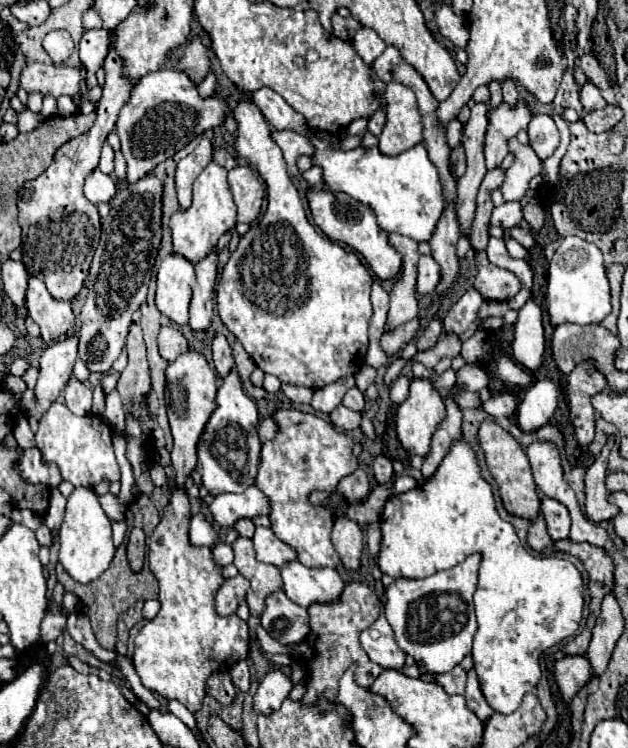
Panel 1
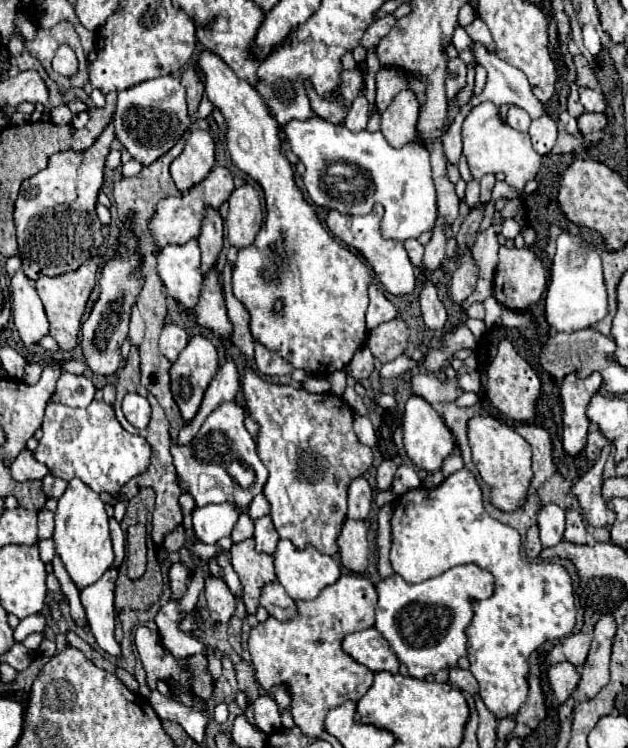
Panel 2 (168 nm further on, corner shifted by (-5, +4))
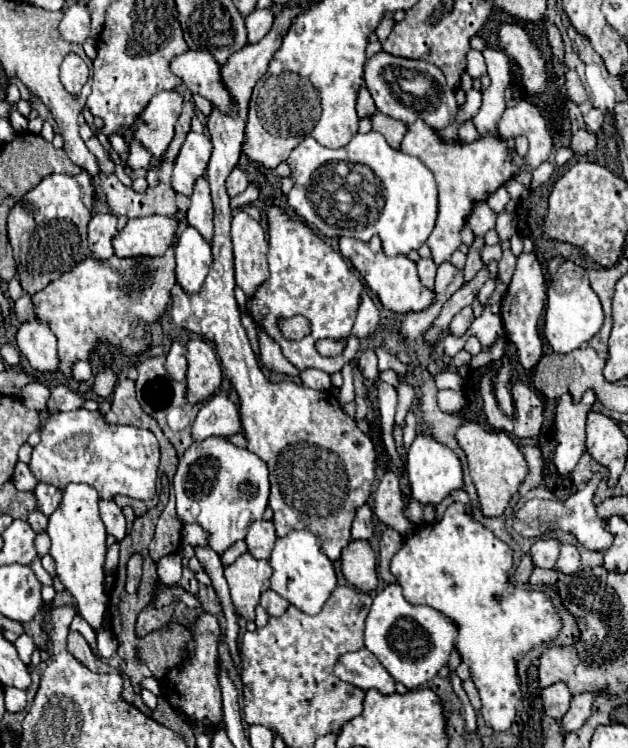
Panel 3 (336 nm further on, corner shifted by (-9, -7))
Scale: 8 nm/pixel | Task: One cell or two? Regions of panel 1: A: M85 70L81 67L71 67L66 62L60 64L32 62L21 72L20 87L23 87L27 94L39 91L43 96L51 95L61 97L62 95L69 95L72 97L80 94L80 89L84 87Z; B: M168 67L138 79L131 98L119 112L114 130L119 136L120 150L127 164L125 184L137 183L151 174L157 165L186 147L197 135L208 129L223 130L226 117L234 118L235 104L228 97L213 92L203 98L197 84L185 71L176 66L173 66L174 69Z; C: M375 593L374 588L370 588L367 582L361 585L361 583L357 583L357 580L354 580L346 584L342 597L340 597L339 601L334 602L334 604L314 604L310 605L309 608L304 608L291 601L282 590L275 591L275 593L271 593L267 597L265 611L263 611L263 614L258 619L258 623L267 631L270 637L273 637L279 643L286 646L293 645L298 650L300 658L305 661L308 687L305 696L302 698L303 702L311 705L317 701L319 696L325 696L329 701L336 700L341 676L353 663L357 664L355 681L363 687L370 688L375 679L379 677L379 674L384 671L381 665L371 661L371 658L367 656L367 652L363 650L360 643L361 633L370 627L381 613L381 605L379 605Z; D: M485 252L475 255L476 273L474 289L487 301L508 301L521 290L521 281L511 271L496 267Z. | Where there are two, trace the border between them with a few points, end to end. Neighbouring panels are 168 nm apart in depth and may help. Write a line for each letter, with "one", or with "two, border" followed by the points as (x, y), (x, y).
A: one
B: one
C: two, border (307, 608), (309, 632), (303, 640), (293, 645)
D: one

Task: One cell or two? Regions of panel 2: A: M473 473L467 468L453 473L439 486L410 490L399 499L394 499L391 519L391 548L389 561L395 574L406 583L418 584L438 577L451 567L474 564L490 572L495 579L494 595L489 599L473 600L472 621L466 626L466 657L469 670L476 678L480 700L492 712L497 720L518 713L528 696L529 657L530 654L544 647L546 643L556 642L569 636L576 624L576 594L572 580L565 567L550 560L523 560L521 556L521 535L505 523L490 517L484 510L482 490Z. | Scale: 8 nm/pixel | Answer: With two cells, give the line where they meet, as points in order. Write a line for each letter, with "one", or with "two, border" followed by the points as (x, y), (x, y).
A: one

